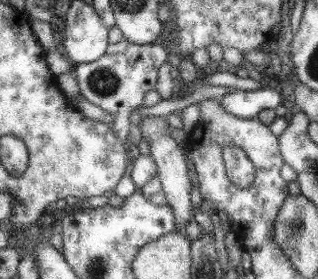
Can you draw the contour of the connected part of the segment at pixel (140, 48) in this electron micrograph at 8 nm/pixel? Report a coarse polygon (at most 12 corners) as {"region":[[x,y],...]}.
{"region":[[122,38],[75,64],[80,94],[114,116],[129,142],[131,112],[157,86],[163,43]]}

